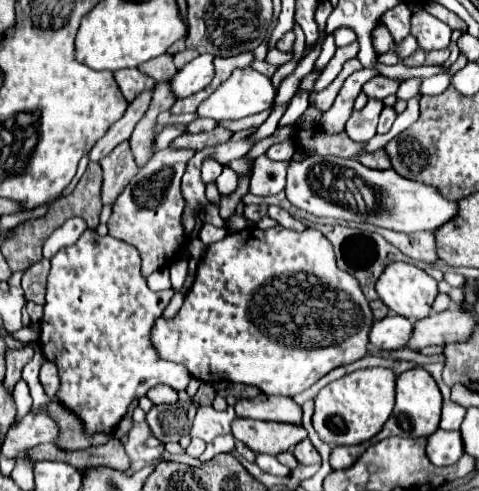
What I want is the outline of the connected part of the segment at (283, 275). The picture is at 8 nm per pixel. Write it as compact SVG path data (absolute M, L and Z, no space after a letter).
M249 226L249 228L243 228L239 232L227 234L223 240L207 246L207 250L205 250L205 254L203 254L203 258L201 258L201 262L197 266L195 282L193 282L191 290L187 292L179 314L173 320L159 318L155 322L155 326L153 326L153 330L151 330L151 340L153 340L153 346L157 348L161 358L183 364L191 372L191 376L201 380L201 382L207 382L207 384L233 382L233 384L255 386L267 396L271 396L271 394L297 396L303 390L311 388L319 378L323 378L331 370L365 358L367 356L367 344L369 344L371 326L373 326L373 314L371 314L367 298L363 296L363 292L359 288L359 282L355 280L355 276L351 276L349 272L343 272L337 266L331 242L319 230L307 228L305 232L295 232L295 230L287 230L283 226L275 226L275 228L269 228L269 230Z

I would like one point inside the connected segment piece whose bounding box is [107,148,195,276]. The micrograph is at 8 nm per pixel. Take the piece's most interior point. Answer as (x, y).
(147, 215)

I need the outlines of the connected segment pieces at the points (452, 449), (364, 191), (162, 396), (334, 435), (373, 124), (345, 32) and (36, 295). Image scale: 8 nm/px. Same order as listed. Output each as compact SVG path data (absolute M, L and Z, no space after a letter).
M435 430L427 438L427 458L435 466L449 466L455 464L461 454L463 454L463 442L459 432L445 432L445 430Z
M309 156L303 162L291 160L285 194L291 204L313 216L367 222L403 234L437 230L459 212L459 204L441 196L433 186L407 180L395 170L371 170L359 160L337 156Z
M155 386L151 388L151 392L147 392L147 398L153 402L153 404L161 404L161 402L177 402L177 392L169 386Z
M365 368L325 386L315 398L313 426L323 442L329 446L361 444L371 440L387 422L395 402L397 376L389 368Z
M369 100L363 110L353 112L345 128L347 136L353 142L369 142L375 136L381 110L383 110L383 104L379 100Z
M337 28L333 34L335 34L337 46L349 46L357 40L357 36L355 36L355 32L351 32L351 28Z
M39 260L35 262L23 276L23 290L25 298L35 304L45 302L45 284L47 284L47 274L49 274L49 260Z

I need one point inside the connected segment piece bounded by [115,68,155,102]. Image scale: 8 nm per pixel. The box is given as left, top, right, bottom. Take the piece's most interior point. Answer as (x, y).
(131, 81)

